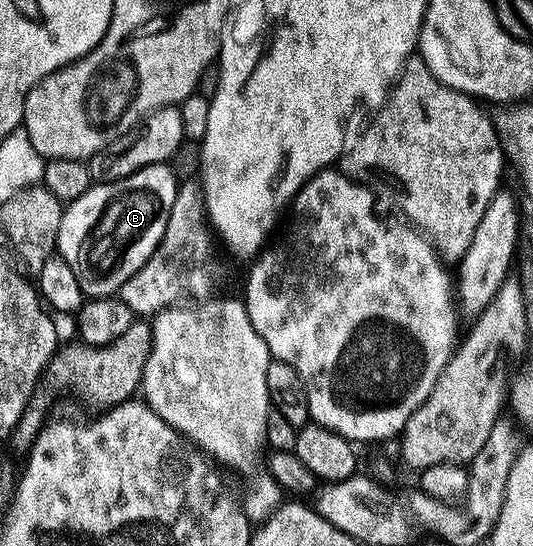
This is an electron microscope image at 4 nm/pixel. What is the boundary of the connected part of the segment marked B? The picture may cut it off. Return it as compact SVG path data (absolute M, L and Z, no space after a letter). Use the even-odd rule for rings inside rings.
M169 164L149 165L119 181L91 184L84 195L63 208L56 253L65 259L72 271L76 271L76 279L87 298L109 298L117 294L119 287L148 263L164 235L164 227L168 227L168 215L172 215L179 184L179 178Z

